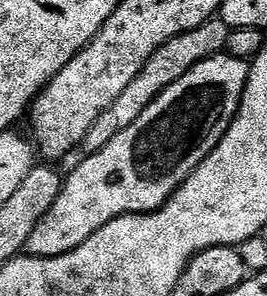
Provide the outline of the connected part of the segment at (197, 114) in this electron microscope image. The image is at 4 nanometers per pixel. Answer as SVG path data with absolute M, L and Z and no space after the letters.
M228 54L212 56L203 62L199 62L190 72L183 74L179 82L171 82L159 98L123 130L123 134L111 138L99 154L91 154L81 158L81 161L73 168L70 176L64 177L59 198L55 198L55 204L31 230L31 238L27 238L25 252L30 256L39 258L55 258L68 252L77 252L85 248L87 238L95 234L95 230L103 230L107 222L111 222L120 216L130 216L140 212L157 212L173 197L173 191L190 176L215 150L215 146L223 138L223 134L231 126L231 122L237 117L237 111L243 98L243 90L247 86L250 61L240 60Z

